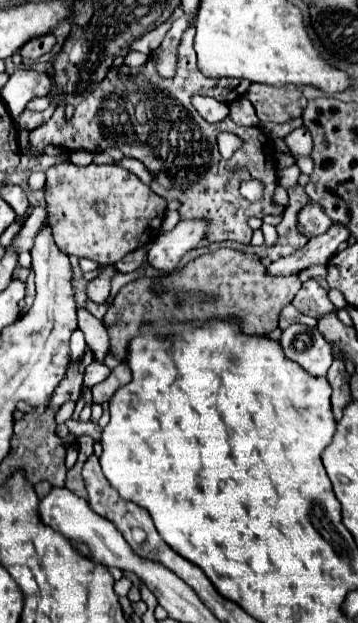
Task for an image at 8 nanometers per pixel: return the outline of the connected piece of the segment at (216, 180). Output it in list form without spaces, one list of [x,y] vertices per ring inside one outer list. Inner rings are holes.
[[[189,25],[183,33],[183,39],[181,39],[181,45],[179,45],[179,63],[177,63],[177,77],[175,79],[161,79],[157,75],[157,69],[155,69],[155,63],[153,61],[147,61],[145,65],[137,67],[131,71],[131,67],[127,65],[121,65],[121,67],[115,67],[107,73],[107,77],[95,87],[95,91],[83,99],[77,109],[75,109],[75,115],[67,121],[65,117],[65,111],[63,107],[57,107],[53,117],[43,123],[41,127],[33,129],[31,135],[29,135],[29,141],[31,141],[31,153],[33,155],[41,155],[43,149],[53,143],[57,147],[63,147],[67,149],[69,153],[75,151],[75,149],[85,149],[85,151],[91,151],[91,153],[99,153],[99,151],[105,151],[107,147],[117,147],[123,151],[125,157],[133,157],[133,159],[139,159],[147,171],[153,175],[153,183],[151,183],[151,191],[161,195],[163,199],[177,199],[181,205],[179,205],[179,217],[181,221],[185,219],[205,219],[209,223],[207,227],[207,233],[205,233],[205,239],[211,243],[219,243],[219,241],[237,241],[237,243],[251,243],[251,235],[253,235],[253,229],[247,225],[249,217],[265,217],[265,215],[279,215],[283,209],[279,205],[273,203],[273,191],[277,187],[277,173],[275,173],[275,165],[271,161],[271,141],[269,139],[263,139],[261,141],[261,129],[257,127],[241,127],[241,125],[235,125],[231,119],[223,119],[221,123],[217,125],[209,125],[197,111],[195,107],[191,105],[191,97],[193,95],[209,95],[209,97],[215,97],[217,101],[223,101],[223,103],[229,103],[229,101],[235,101],[239,97],[239,79],[209,79],[205,77],[199,69],[197,69],[197,57],[195,57],[195,49],[193,49],[193,35],[195,35],[195,27]],[[115,73],[149,73],[149,81],[153,85],[153,91],[151,93],[141,93],[137,95],[135,99],[131,97],[123,97],[123,95],[115,95],[115,89],[109,93],[109,75],[115,75]],[[143,99],[147,103],[147,125],[139,125],[135,121],[135,113],[133,113],[133,105]],[[219,133],[235,133],[243,139],[243,161],[249,161],[249,163],[243,163],[243,165],[237,165],[241,167],[241,175],[233,173],[231,171],[231,163],[225,163],[225,159],[221,157],[219,153],[219,147],[217,147],[217,135]],[[239,179],[259,179],[265,187],[265,195],[261,201],[257,203],[251,203],[247,201],[241,193],[239,193]]]

